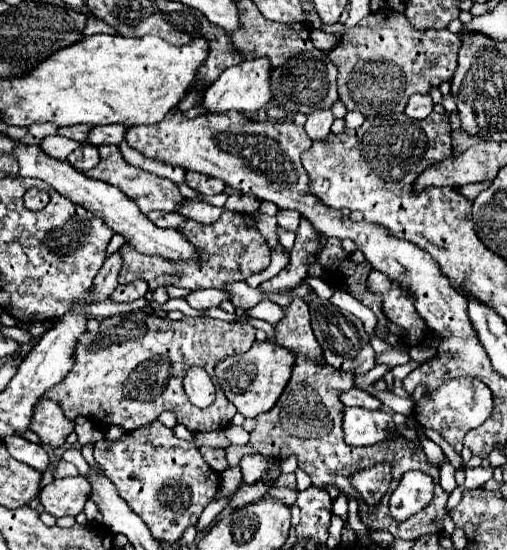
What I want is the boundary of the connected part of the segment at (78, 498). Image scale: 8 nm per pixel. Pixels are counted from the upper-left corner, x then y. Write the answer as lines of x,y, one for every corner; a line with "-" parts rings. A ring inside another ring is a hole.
80,475
56,479
40,491
40,503
44,505
44,511
54,517
76,517
88,501
88,491
92,491
92,487
88,487
88,481

